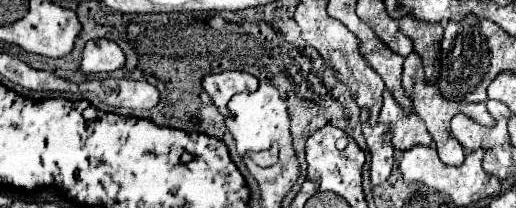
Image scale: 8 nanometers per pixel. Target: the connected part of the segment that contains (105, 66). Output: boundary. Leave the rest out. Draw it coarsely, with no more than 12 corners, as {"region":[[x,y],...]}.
{"region":[[90,39],[82,73],[124,67],[122,49],[108,39]]}

